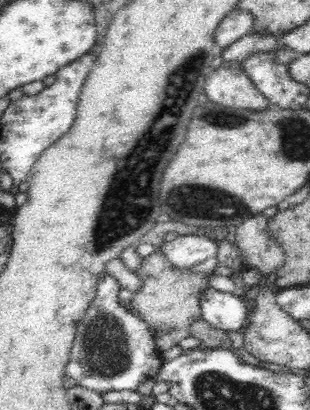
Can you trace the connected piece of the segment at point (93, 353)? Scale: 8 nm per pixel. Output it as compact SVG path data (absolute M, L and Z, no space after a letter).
M111 273L100 274L95 298L76 326L75 338L65 368L66 376L74 378L77 385L102 394L110 392L110 390L136 390L148 378L154 379L160 367L163 366L161 351L157 349L154 333L148 328L142 317L130 313L120 303L117 297L120 289L119 281Z

